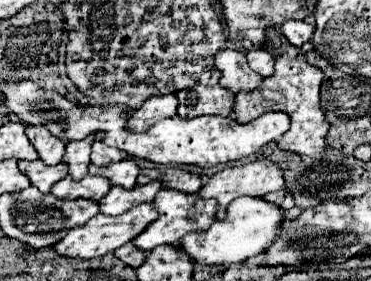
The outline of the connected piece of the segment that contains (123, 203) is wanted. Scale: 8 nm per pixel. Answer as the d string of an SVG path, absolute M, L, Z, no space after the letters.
M150 181L146 185L136 185L132 189L114 185L114 187L110 187L110 193L100 201L100 213L120 215L122 211L128 211L130 207L136 207L138 203L152 201L160 189L162 189L162 185L158 181Z

